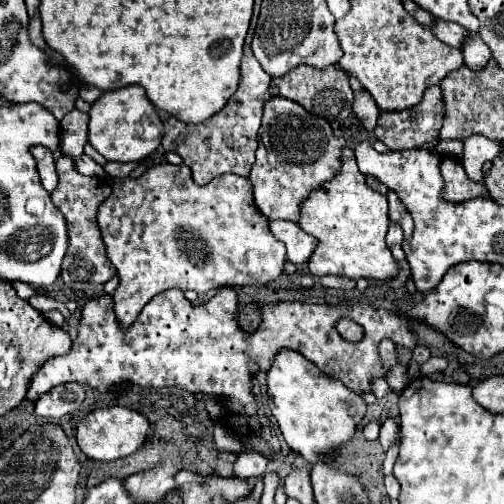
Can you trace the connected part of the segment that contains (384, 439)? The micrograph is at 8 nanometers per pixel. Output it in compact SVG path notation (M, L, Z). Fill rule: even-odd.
M385 418L383 422L381 422L381 432L379 432L379 444L383 446L383 450L387 450L391 444L393 444L393 440L395 440L395 434L397 434L397 430L399 430L399 426L397 426L397 422L393 420L393 418Z

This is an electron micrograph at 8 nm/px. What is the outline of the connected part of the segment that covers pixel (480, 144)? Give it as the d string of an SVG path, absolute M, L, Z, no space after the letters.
M475 134L463 140L463 144L465 144L465 172L469 172L471 180L483 184L481 168L485 160L493 160L499 154L499 142Z

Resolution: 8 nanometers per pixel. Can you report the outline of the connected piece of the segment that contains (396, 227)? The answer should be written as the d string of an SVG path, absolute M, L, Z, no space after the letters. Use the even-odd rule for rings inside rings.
M391 222L389 232L387 232L387 246L389 246L389 250L393 252L393 258L395 258L395 260L403 260L403 248L401 248L401 242L403 242L403 230L401 230L401 224L399 224L399 222Z

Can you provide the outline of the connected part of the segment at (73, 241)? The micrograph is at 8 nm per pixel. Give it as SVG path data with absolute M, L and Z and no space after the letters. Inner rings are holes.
M59 156L55 160L57 164L57 174L59 174L59 184L51 192L53 204L61 210L67 222L67 236L69 236L69 246L67 246L67 256L63 258L63 272L61 278L65 286L75 288L75 290L87 290L99 284L105 284L111 280L117 272L111 266L111 262L105 256L105 244L101 240L101 232L97 228L97 206L111 194L111 186L107 182L87 178L79 172L75 172L75 162L67 156Z

